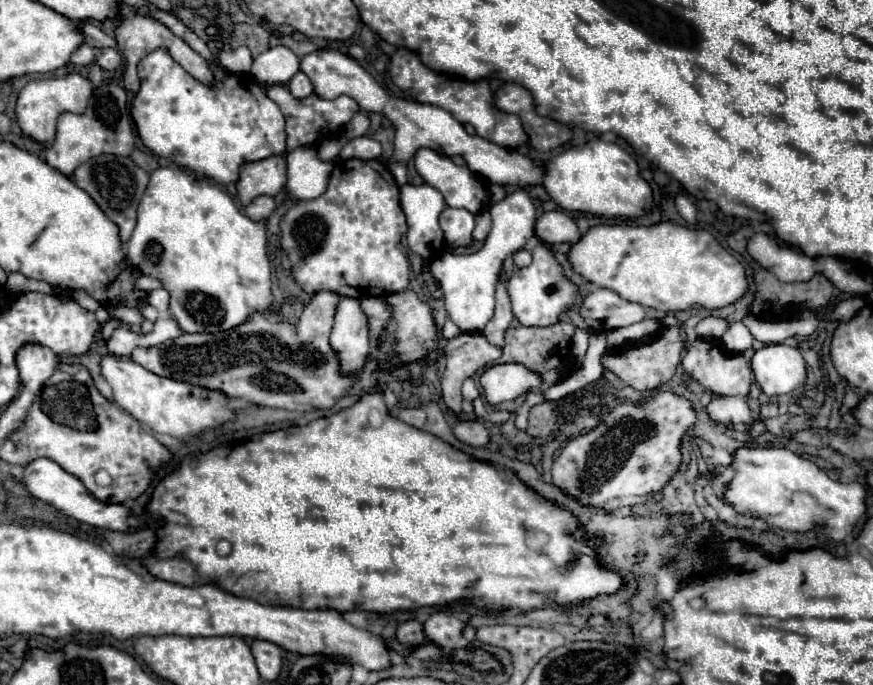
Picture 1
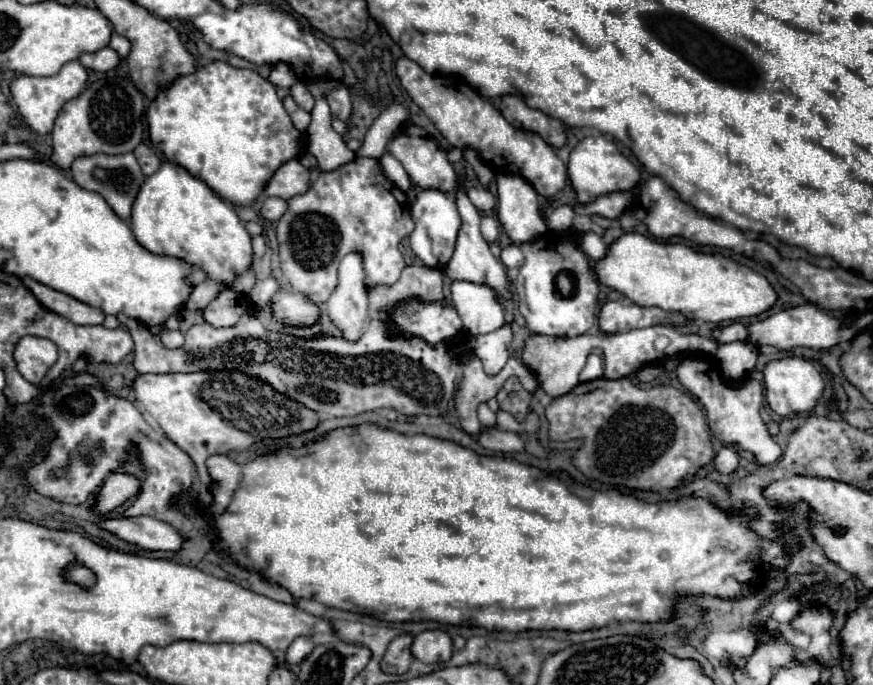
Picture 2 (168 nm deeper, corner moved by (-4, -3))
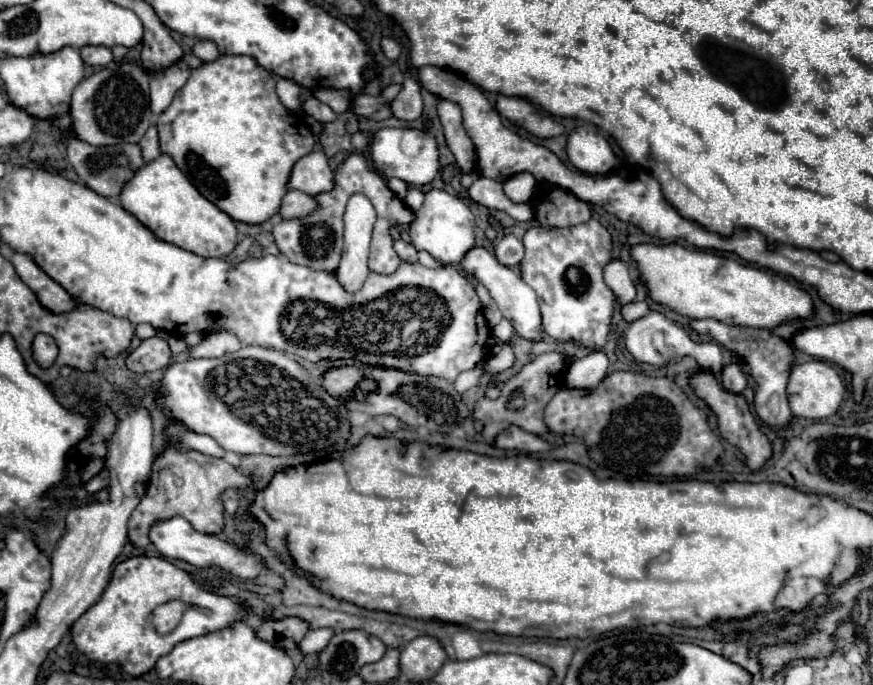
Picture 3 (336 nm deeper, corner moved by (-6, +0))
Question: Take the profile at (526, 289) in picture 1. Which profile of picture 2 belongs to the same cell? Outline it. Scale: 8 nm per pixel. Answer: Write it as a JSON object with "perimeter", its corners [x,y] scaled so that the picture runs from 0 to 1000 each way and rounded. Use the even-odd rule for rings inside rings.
{"perimeter":[[[628,346],[607,352],[598,358],[603,384],[596,390],[596,401],[600,407],[600,442],[605,451],[596,451],[603,474],[614,489],[628,492],[662,492],[669,489],[683,469],[683,448],[685,448],[685,407],[674,384],[674,375],[660,361],[653,349],[653,366],[646,366],[641,355],[632,355]]]}

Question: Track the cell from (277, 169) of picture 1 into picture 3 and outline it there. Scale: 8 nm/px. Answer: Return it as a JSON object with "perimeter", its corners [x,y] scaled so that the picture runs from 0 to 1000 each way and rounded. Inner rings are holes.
{"perimeter":[[[355,222],[353,228],[344,231],[334,245],[330,274],[344,277],[355,286],[378,280],[383,274],[383,248],[378,245],[373,225]]]}

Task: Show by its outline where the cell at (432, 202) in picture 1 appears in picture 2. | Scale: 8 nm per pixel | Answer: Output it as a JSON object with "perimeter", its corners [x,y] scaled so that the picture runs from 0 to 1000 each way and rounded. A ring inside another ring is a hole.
{"perimeter":[[[486,276],[479,279],[477,293],[470,299],[470,314],[474,320],[474,337],[470,340],[470,364],[477,369],[477,375],[497,393],[511,390],[520,369],[520,352],[527,334],[527,314],[522,305],[522,293],[506,279],[499,276]]]}

